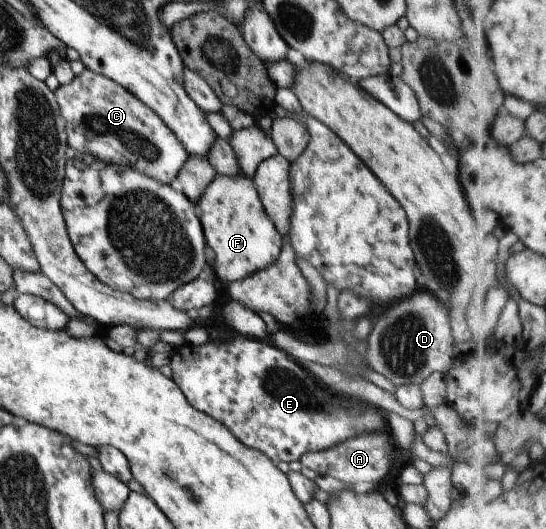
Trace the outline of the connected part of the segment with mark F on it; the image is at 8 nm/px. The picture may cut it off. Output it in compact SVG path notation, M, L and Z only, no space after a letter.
M216 174L214 179L203 189L195 208L202 226L206 248L209 252L208 275L221 286L241 280L252 275L255 271L260 271L268 264L274 263L277 255L286 247L284 237L275 230L273 223L263 210L253 181L243 174Z

